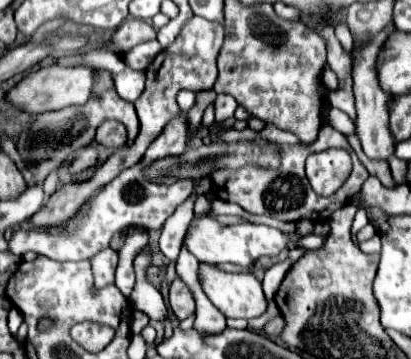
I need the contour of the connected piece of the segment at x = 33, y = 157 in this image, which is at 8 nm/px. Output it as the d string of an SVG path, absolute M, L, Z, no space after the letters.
M97 70L97 88L93 88L93 96L81 104L81 106L65 106L61 110L43 112L33 118L33 122L17 136L17 152L25 162L25 168L33 174L35 184L43 184L49 172L57 170L61 164L69 160L71 154L75 154L79 148L89 146L95 138L95 130L105 120L117 120L125 124L129 140L135 140L139 132L139 120L135 114L135 106L127 100L123 100L117 90L115 82L111 78L111 72Z

